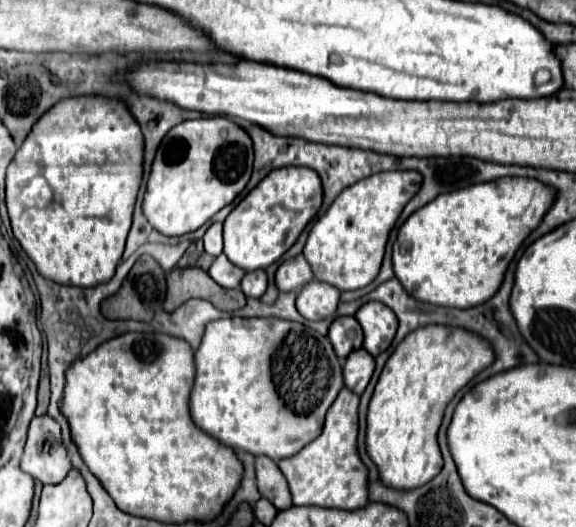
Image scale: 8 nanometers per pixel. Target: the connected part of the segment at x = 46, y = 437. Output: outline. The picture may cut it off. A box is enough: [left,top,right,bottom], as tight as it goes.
[20,417,70,485]

